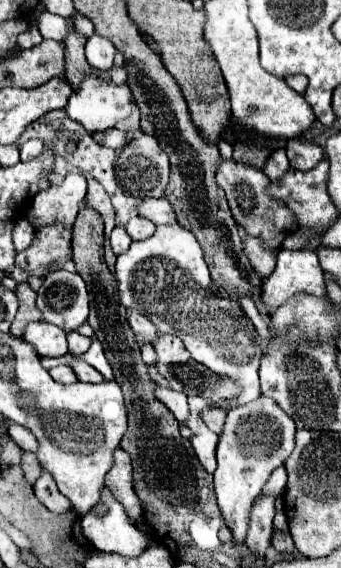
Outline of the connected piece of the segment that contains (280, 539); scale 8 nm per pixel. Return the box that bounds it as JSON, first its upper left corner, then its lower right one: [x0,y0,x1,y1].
[271,530,295,552]

